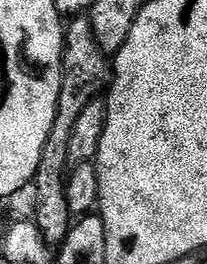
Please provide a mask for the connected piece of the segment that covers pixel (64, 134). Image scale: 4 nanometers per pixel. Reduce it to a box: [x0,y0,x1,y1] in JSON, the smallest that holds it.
[34,16,113,248]

